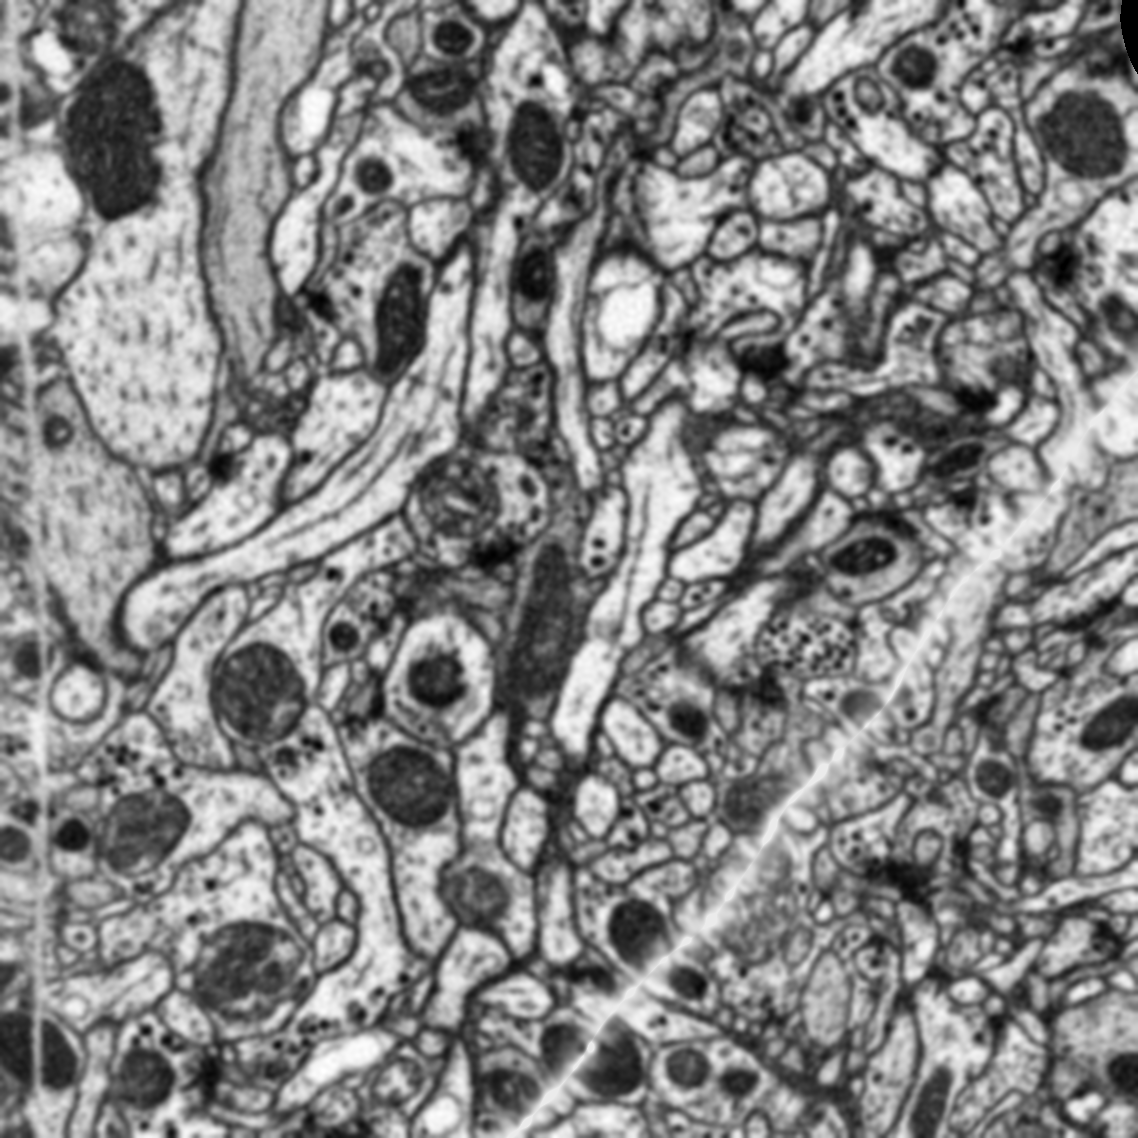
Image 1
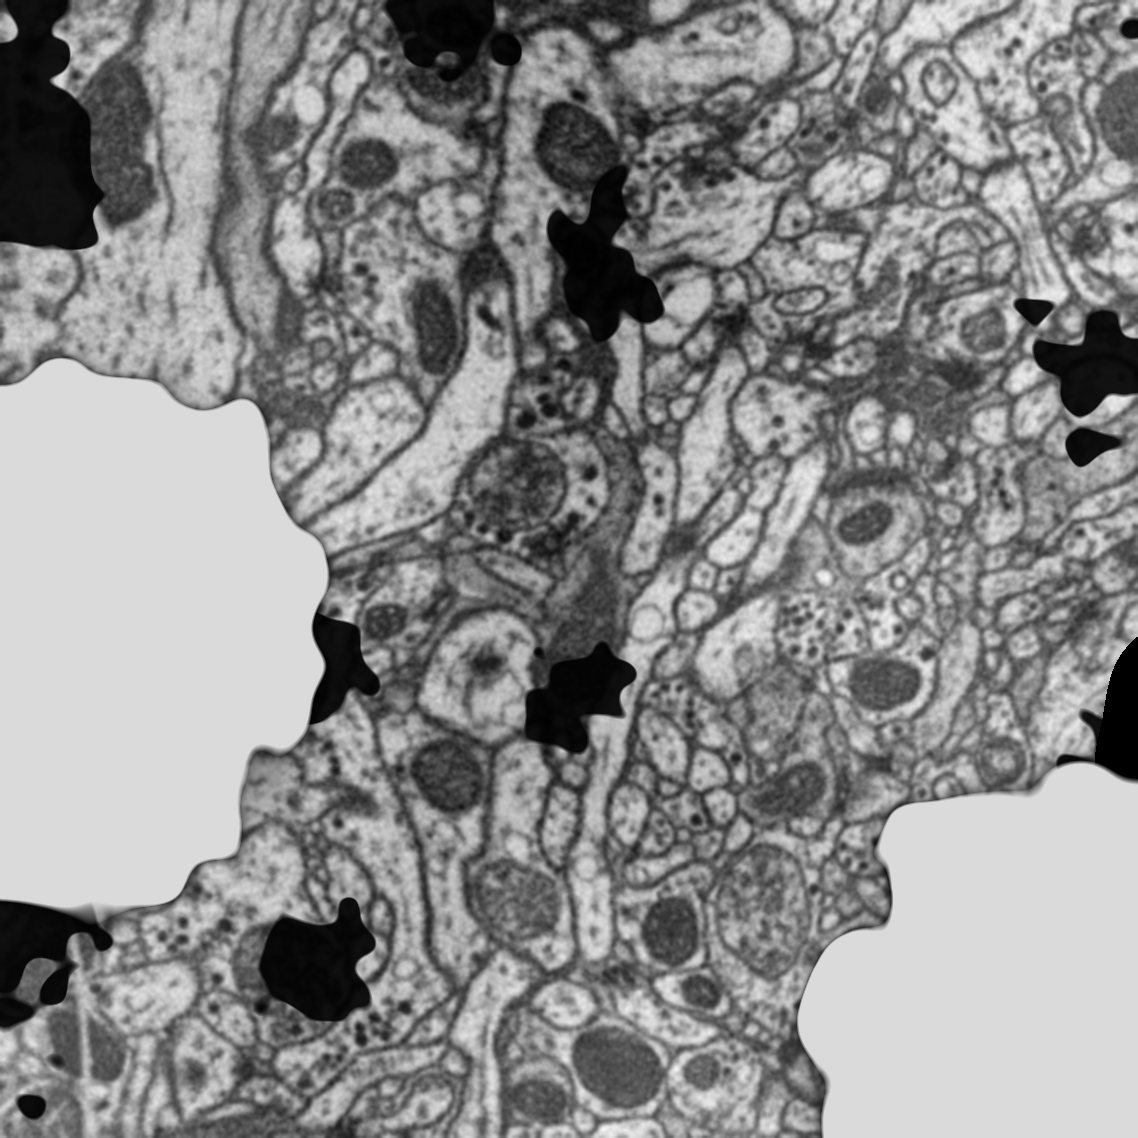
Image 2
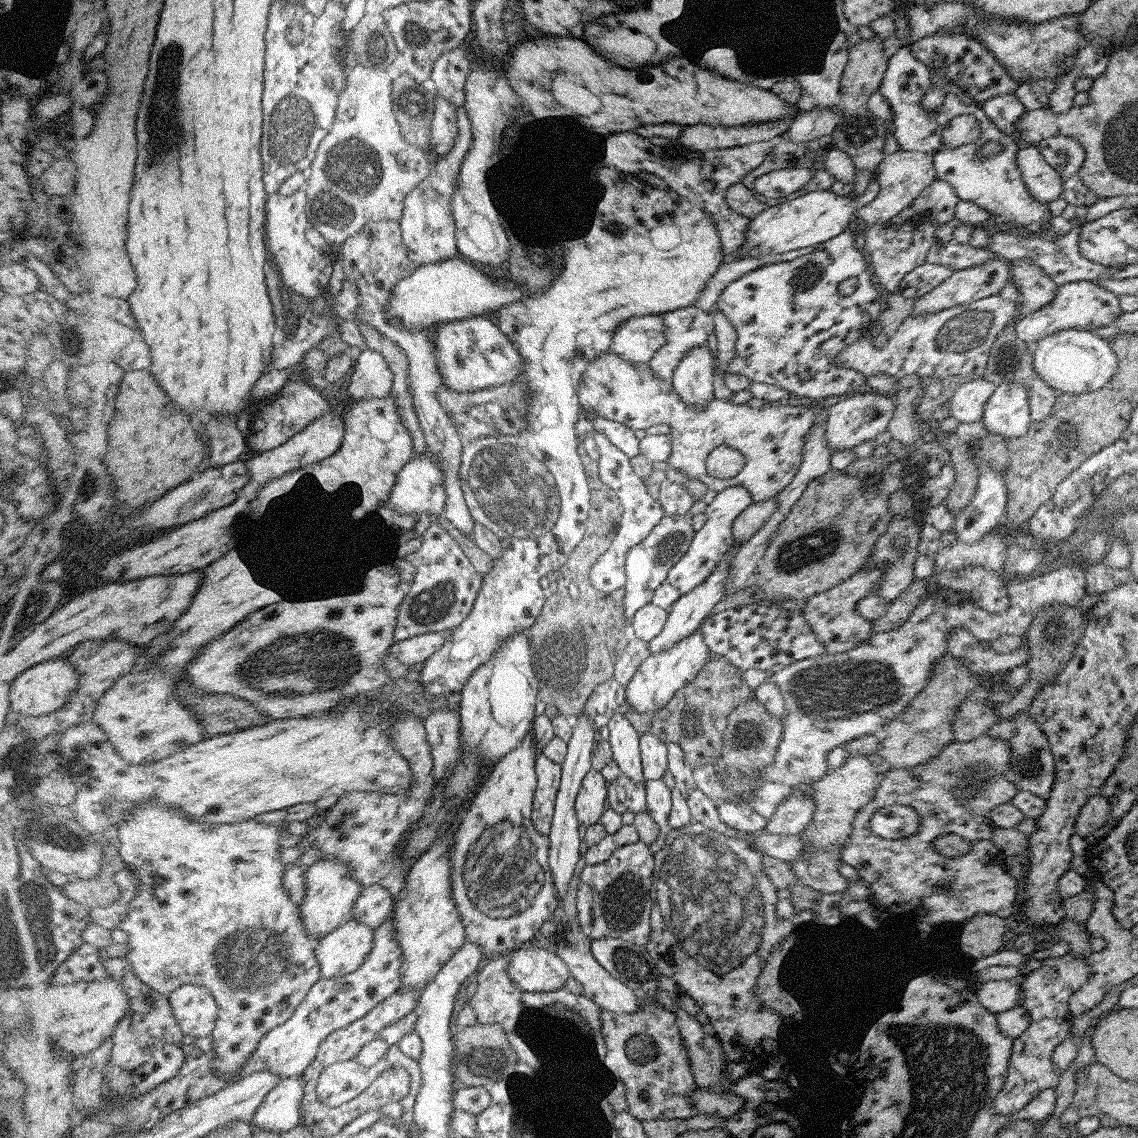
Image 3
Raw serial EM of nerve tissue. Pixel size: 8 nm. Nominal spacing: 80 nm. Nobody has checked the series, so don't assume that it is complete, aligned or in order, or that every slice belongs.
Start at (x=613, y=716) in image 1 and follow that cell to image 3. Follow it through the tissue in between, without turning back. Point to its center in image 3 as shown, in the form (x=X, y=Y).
(x=626, y=748)

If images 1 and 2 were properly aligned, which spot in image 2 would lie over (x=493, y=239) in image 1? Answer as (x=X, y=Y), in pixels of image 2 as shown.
(x=529, y=230)

